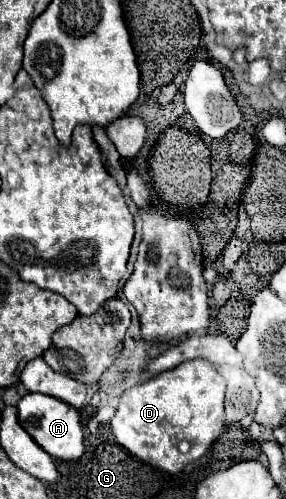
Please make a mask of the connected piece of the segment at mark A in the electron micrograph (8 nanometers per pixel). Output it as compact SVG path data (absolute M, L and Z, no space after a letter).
M28 392L18 404L18 418L22 428L36 440L38 446L42 446L52 458L60 460L80 460L86 452L84 446L84 430L82 430L82 420L80 412L76 408L70 408L70 404L62 404L58 398L50 398L46 394L36 394Z

